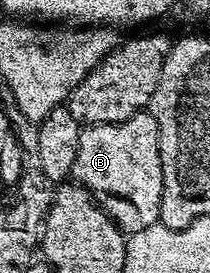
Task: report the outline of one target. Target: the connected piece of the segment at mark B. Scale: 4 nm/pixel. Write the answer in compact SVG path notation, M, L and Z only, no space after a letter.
M149 110L138 111L123 123L83 126L73 178L95 196L110 195L104 210L123 235L135 235L159 222L162 166L158 126Z

